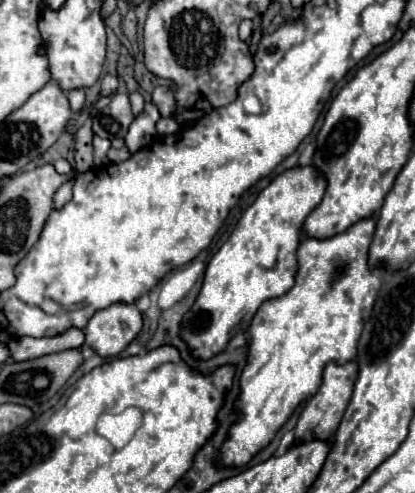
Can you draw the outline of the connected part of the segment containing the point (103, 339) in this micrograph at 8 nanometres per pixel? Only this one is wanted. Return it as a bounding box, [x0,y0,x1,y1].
[85,304,143,356]

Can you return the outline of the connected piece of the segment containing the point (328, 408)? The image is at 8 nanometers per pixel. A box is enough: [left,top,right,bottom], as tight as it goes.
[295,360,359,442]

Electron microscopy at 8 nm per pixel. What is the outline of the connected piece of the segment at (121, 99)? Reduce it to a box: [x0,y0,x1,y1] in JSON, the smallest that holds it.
[103,94,133,138]

